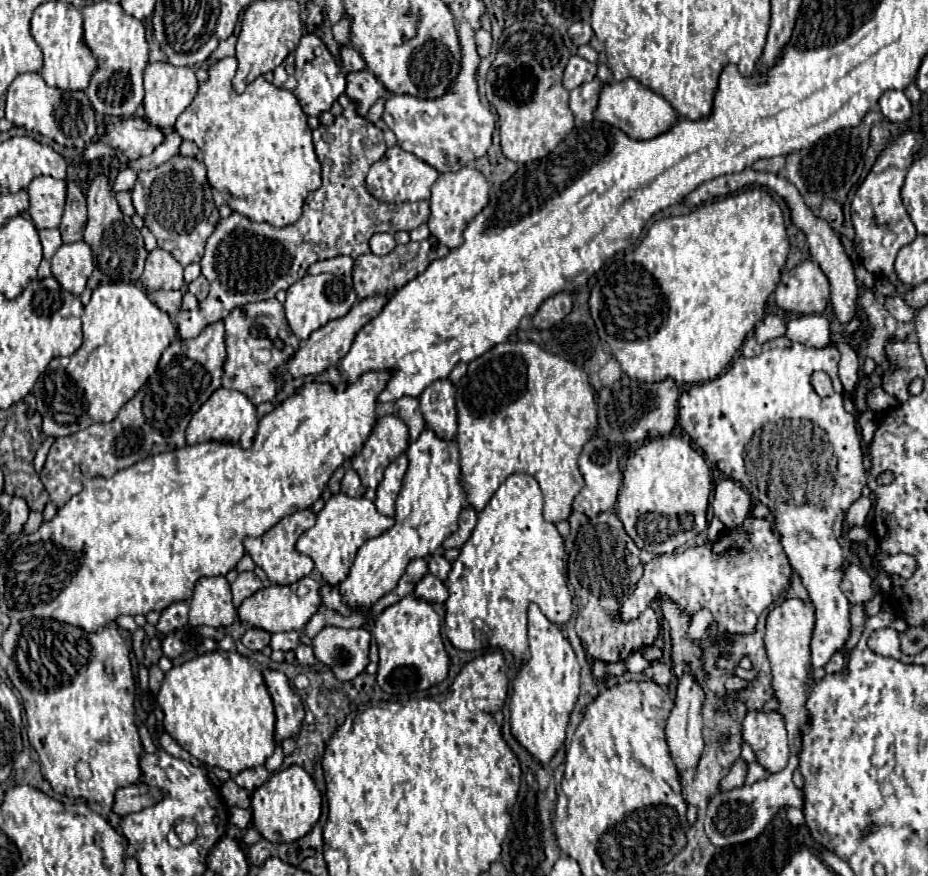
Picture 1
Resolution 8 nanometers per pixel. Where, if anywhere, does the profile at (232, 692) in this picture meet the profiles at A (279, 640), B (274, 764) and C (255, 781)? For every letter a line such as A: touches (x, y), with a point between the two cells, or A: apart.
A: apart
B: touches (271, 755)
C: touches (248, 768)

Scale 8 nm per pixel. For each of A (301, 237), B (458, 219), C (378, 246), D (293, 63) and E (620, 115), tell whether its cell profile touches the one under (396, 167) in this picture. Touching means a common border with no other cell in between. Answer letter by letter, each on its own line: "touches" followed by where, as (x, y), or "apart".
A: touches (380, 200)
B: touches (431, 186)
C: apart
D: apart
E: apart

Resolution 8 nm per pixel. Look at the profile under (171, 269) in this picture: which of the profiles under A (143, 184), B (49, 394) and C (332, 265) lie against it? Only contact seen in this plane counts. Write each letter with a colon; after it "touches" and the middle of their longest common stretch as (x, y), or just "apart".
A: touches (171, 255)
B: touches (143, 287)
C: apart

